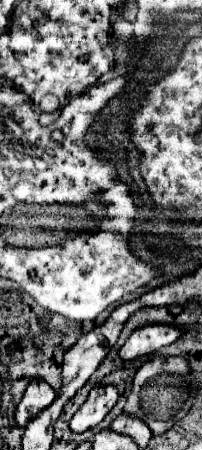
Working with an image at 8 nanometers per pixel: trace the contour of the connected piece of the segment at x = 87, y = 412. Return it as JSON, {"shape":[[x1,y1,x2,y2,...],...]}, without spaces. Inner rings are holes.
{"shape":[[94,386,86,398,86,402,78,408,78,412,70,420,72,432,84,432,98,422,112,410,118,400,118,390,114,386]]}

